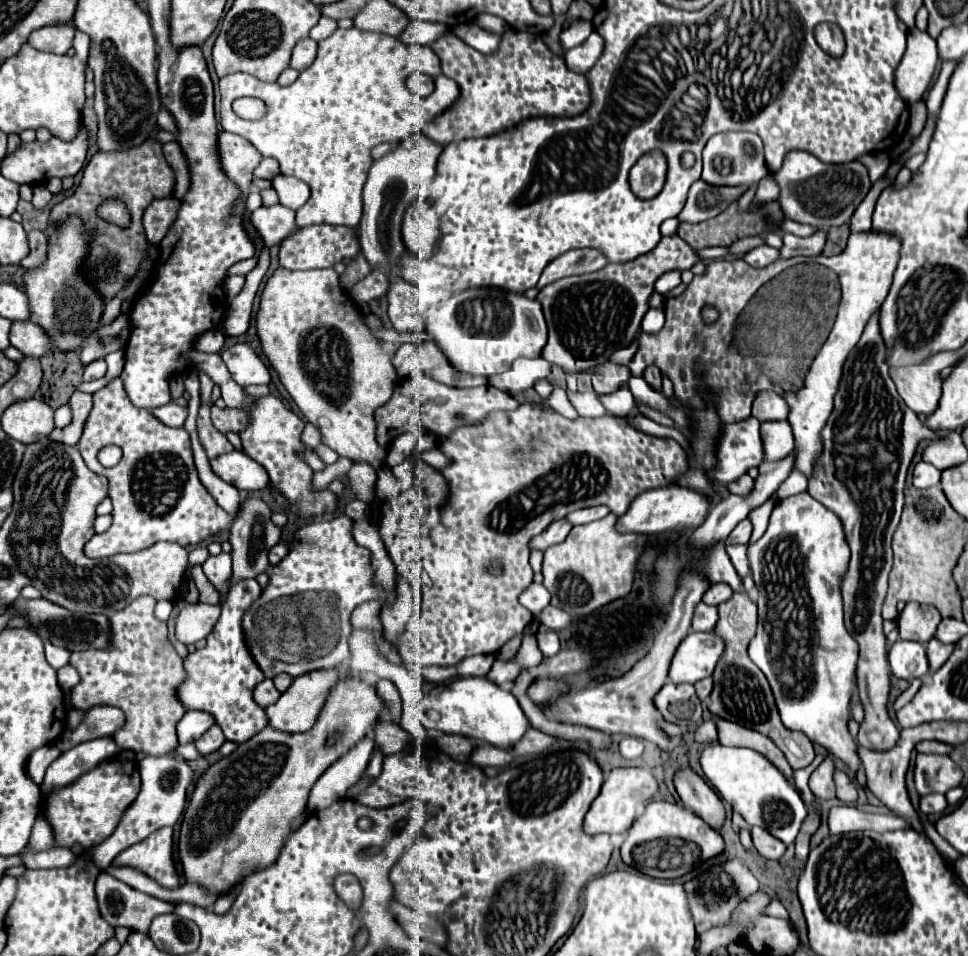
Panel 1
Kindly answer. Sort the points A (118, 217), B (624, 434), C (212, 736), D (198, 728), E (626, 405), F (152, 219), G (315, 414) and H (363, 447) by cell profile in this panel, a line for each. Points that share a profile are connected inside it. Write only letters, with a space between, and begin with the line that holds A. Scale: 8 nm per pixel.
A
B
C
D
E
F
G H

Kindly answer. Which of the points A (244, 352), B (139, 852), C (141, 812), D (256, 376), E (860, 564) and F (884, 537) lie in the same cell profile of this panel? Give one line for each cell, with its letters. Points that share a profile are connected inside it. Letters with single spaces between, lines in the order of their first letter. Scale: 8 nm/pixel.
A D
B
C
E F

